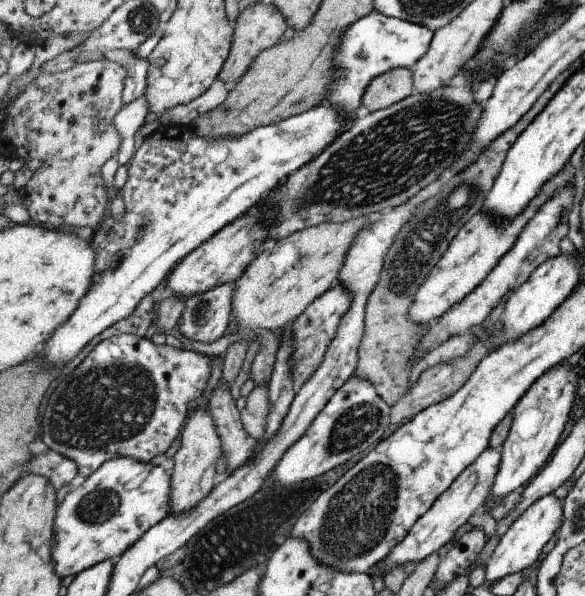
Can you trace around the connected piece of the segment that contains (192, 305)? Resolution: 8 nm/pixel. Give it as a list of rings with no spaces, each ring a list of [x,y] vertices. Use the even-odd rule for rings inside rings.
[[[234,284],[215,285],[186,302],[179,334],[201,342],[219,340],[233,325]]]

